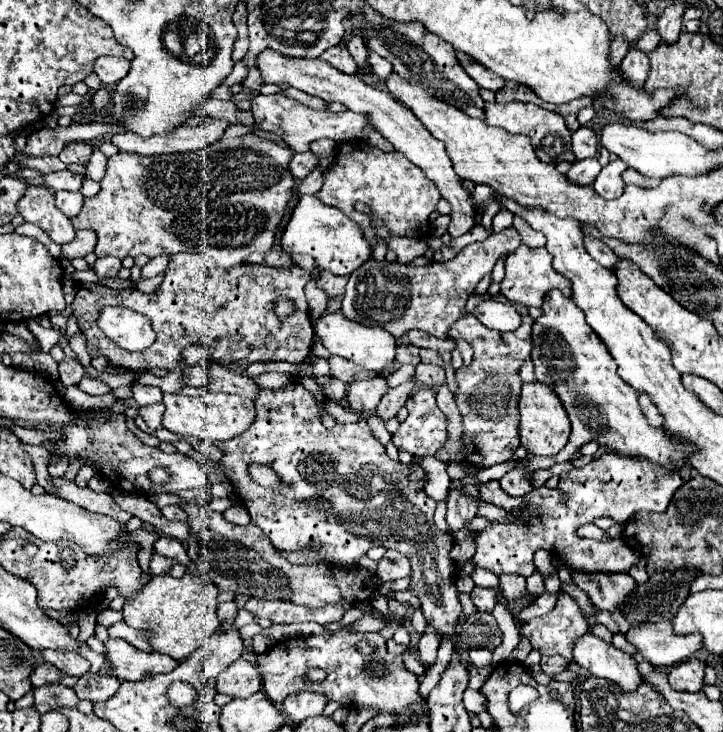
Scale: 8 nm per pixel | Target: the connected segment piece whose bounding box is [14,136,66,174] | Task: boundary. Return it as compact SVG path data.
M16 136L14 146L16 146L14 160L16 160L18 164L26 166L26 168L34 168L34 170L44 172L44 174L66 168L66 166L60 162L58 156L28 156L28 154L24 152L24 148L26 148L26 138L24 138L24 136Z

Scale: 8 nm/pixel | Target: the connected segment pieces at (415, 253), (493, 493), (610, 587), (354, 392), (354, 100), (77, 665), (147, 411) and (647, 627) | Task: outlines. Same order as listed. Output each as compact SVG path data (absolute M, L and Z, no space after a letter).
M390 236L390 238L388 238L388 248L392 248L392 250L398 254L398 262L400 262L400 264L408 264L410 260L422 256L428 246L426 246L426 242L422 242L422 240Z
M490 480L490 482L482 484L482 486L480 486L480 496L482 496L484 502L496 504L496 506L500 506L500 508L504 508L504 510L518 508L520 502L522 502L520 498L512 498L512 496L508 496L506 492L502 492L502 490L500 490L500 484L498 484L496 480Z
M572 572L574 584L582 588L596 608L616 612L628 598L628 592L636 588L636 580L630 574L582 574Z
M374 376L368 380L352 382L346 394L346 400L352 410L356 412L372 412L380 398L390 390L386 376Z
M266 48L266 52L260 52L260 56L256 56L256 66L262 74L262 78L268 84L288 84L294 86L306 94L318 96L326 102L342 102L346 104L352 112L364 112L370 116L370 124L386 138L392 142L392 146L402 152L408 160L412 160L412 164L416 164L418 168L424 170L424 174L438 186L440 194L444 200L450 202L452 206L452 220L447 228L448 234L452 238L466 234L472 226L474 226L474 206L468 200L468 192L462 188L462 180L456 176L452 162L444 150L444 144L436 138L432 138L428 134L428 130L420 124L420 120L416 120L416 116L412 116L412 112L408 112L408 108L404 108L398 100L394 100L390 96L390 92L386 90L378 90L374 86L368 86L360 76L352 74L344 74L338 72L336 68L332 68L328 62L316 58L316 60L292 60L292 56L278 56L278 52L272 52L272 48Z
M44 650L42 658L54 664L68 676L84 676L90 670L90 662L82 658L78 652L60 652L60 650Z
M152 404L152 406L142 406L140 416L144 418L144 422L148 424L150 430L158 430L162 426L162 412L164 412L164 404Z
M670 622L656 624L630 624L626 640L638 648L644 660L654 666L674 666L702 648L698 634L676 636Z

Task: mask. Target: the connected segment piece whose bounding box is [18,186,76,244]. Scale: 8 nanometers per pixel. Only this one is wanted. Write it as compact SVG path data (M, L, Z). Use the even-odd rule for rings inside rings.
M28 186L26 194L18 202L20 216L42 228L56 244L66 244L74 240L74 228L70 218L66 218L54 206L54 192L46 186Z

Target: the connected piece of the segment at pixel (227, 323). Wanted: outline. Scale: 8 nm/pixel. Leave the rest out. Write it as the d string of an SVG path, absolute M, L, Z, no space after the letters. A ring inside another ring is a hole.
M180 252L172 256L172 262L168 270L164 272L164 282L160 284L160 290L156 294L142 294L138 290L128 290L128 292L116 292L110 290L102 284L76 284L76 296L71 304L73 316L78 318L78 325L81 332L86 337L86 345L90 350L90 356L104 354L112 364L118 364L122 368L142 372L142 370L152 370L152 368L166 368L166 370L180 370L180 352L194 342L200 342L204 348L208 348L208 356L216 362L222 364L250 364L250 362L262 362L262 360L284 360L284 362L302 362L310 354L310 346L314 342L314 328L308 314L308 302L304 296L304 286L310 282L310 274L298 266L292 270L278 270L270 268L266 264L242 264L232 270L220 270L214 268L212 258L206 254L188 254ZM276 296L296 296L296 314L294 318L280 320L276 318L272 306ZM104 306L126 306L136 312L146 314L152 320L156 342L142 350L142 352L128 352L118 348L114 342L110 342L100 328L96 326L96 316L98 310Z

